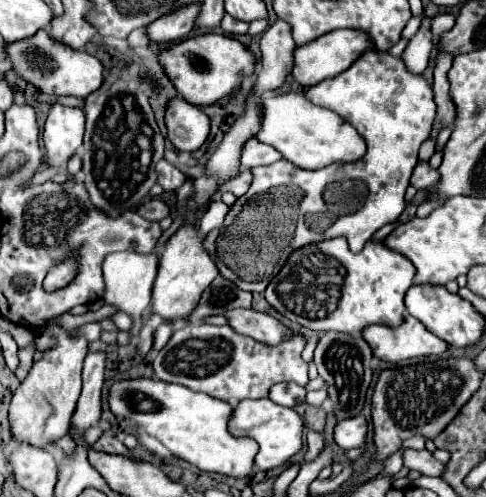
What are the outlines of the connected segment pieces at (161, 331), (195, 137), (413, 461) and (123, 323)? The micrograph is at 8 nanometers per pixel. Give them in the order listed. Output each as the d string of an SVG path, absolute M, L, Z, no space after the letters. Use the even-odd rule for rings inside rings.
M162 323L156 331L154 331L154 349L156 351L160 351L166 343L168 343L168 339L172 337L172 331L174 331L174 327L172 327L172 323Z
M176 97L166 107L168 139L178 151L198 151L210 135L208 115L188 101Z
M404 449L402 459L404 459L404 467L416 469L416 471L420 471L422 475L440 477L442 471L444 471L444 465L442 465L438 459L434 459L434 455L432 455L428 449L422 449L422 451Z
M116 311L110 319L116 325L116 331L128 331L132 327L132 319L126 313L122 313L122 311Z

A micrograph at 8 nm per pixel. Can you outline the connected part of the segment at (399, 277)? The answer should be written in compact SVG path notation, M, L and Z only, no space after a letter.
M338 237L338 239L322 241L322 243L308 245L294 251L288 263L266 287L264 297L278 313L282 313L286 319L302 327L308 327L314 331L362 333L364 327L374 325L374 323L398 327L404 321L404 313L406 313L404 295L412 287L412 279L414 279L412 263L396 251L388 251L388 247L382 241L368 241L364 249L356 255L348 249L346 239Z

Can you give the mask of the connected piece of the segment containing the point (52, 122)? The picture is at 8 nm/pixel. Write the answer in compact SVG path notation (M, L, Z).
M54 103L44 125L46 161L54 169L62 169L78 151L84 135L84 111Z

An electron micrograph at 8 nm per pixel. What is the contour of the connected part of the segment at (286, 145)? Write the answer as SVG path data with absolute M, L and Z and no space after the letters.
M302 93L266 95L262 99L262 105L264 115L258 141L272 145L284 155L284 159L302 169L322 169L332 163L352 163L364 155L366 143L358 135L358 131L334 111L308 101Z

